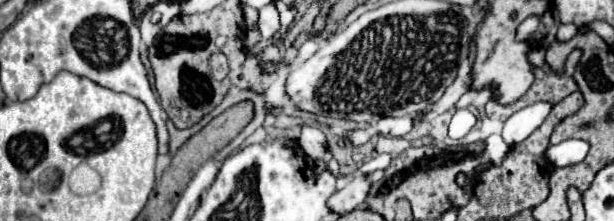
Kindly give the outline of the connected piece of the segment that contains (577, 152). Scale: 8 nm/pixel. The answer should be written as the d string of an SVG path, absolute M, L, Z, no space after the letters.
M567 139L547 147L547 155L563 155L563 167L581 163L587 157L589 143L581 139Z

